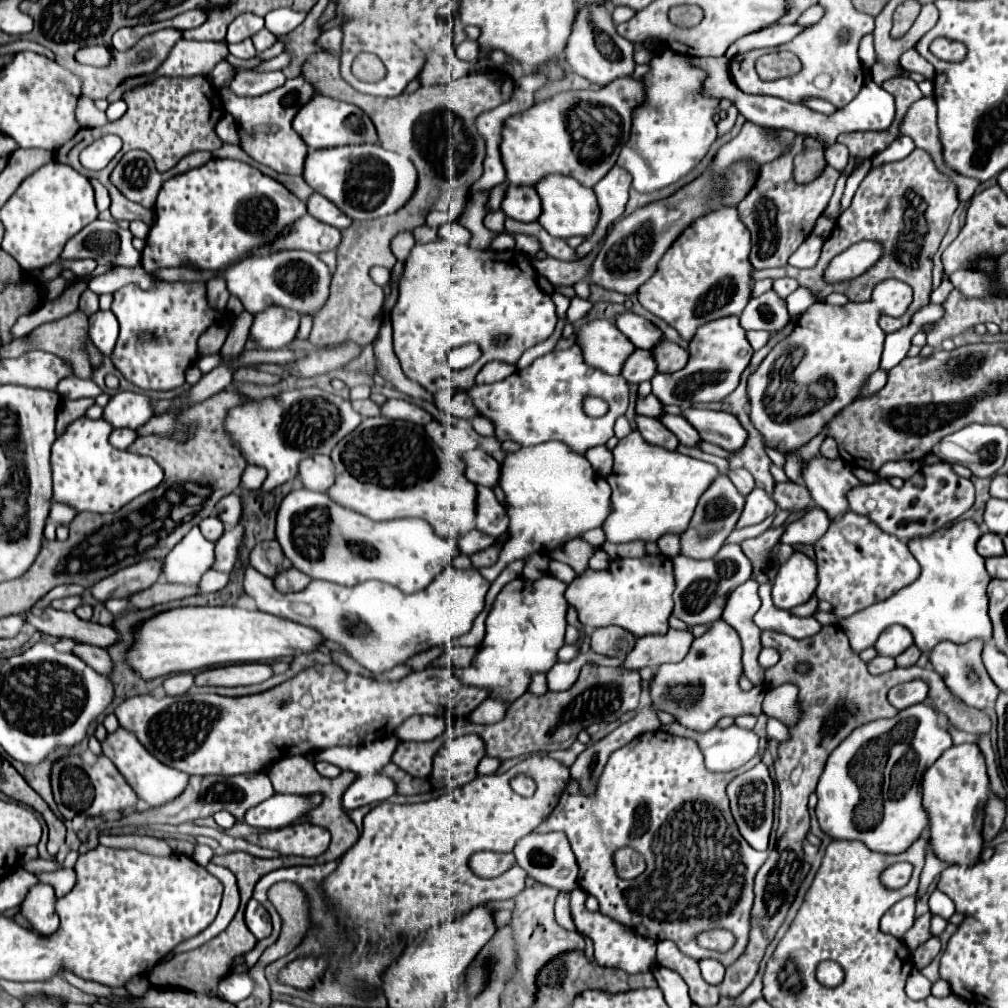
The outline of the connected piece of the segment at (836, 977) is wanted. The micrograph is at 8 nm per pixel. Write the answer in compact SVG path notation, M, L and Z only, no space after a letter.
M824 961L824 963L818 965L816 977L818 977L818 981L820 981L822 985L826 985L826 987L836 987L836 985L840 985L840 983L844 981L844 971L842 971L842 967L840 967L838 963L834 963L834 961Z

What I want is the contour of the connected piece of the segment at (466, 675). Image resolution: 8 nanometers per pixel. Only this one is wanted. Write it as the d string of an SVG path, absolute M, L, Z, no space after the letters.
M548 573L536 581L518 577L506 583L506 589L496 595L486 617L486 637L474 663L466 669L454 669L458 679L466 685L484 687L490 691L490 697L504 701L514 701L526 693L530 675L534 671L546 673L556 663L556 651L564 645L568 611L564 597L566 587L564 581Z

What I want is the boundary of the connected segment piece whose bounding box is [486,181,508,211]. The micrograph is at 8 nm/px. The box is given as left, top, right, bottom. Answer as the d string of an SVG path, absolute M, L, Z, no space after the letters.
M508 181L502 183L502 185L498 185L498 189L492 189L492 191L490 191L490 197L488 197L488 203L486 203L486 211L496 211L496 209L500 209L504 185L508 185Z

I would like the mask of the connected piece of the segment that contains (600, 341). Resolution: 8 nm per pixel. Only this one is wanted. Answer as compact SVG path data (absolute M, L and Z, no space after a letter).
M594 319L576 331L576 345L582 349L586 365L608 375L620 375L622 361L630 357L634 345L614 329L612 321Z

